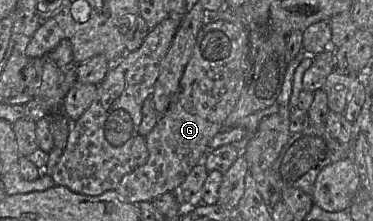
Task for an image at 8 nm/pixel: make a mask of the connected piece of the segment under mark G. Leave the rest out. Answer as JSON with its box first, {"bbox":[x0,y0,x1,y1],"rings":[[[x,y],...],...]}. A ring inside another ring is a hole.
{"bbox":[116,20,250,204],"rings":[[[218,20],[204,24],[198,32],[191,60],[184,71],[178,91],[153,130],[145,137],[149,158],[146,164],[136,166],[122,177],[116,189],[119,196],[125,201],[139,204],[152,201],[165,192],[179,190],[192,168],[205,157],[210,140],[223,129],[224,121],[239,101],[250,76],[248,29],[243,23]]]}

